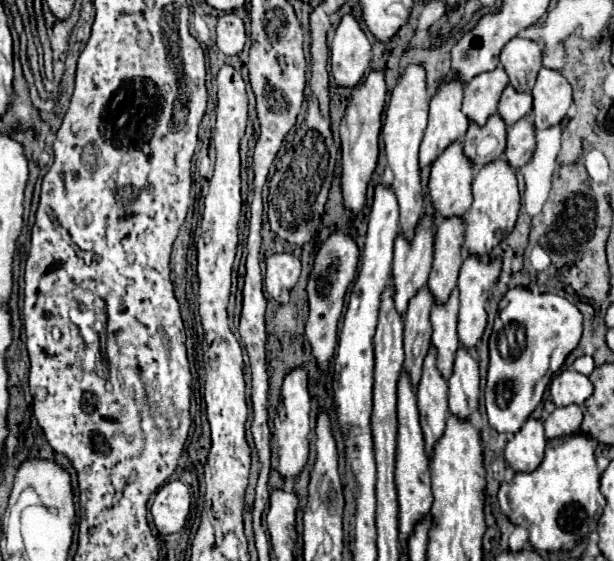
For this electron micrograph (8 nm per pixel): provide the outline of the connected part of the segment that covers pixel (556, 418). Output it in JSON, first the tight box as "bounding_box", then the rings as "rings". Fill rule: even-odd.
{"bounding_box":[546,404,582,438],"rings":[[[576,404],[570,406],[560,406],[556,408],[546,420],[546,438],[564,438],[564,436],[572,436],[580,430],[582,424],[582,410]]]}

